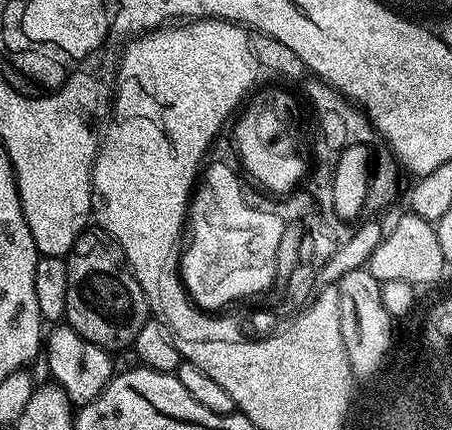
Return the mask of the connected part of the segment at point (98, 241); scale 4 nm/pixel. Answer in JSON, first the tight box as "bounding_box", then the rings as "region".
{"bounding_box":[64,228,150,352],"region":[[[88,228],[68,251],[66,261],[68,279],[64,318],[67,325],[72,326],[76,334],[109,352],[131,347],[138,332],[142,332],[142,324],[150,321],[150,311],[121,246],[109,234]]]}

